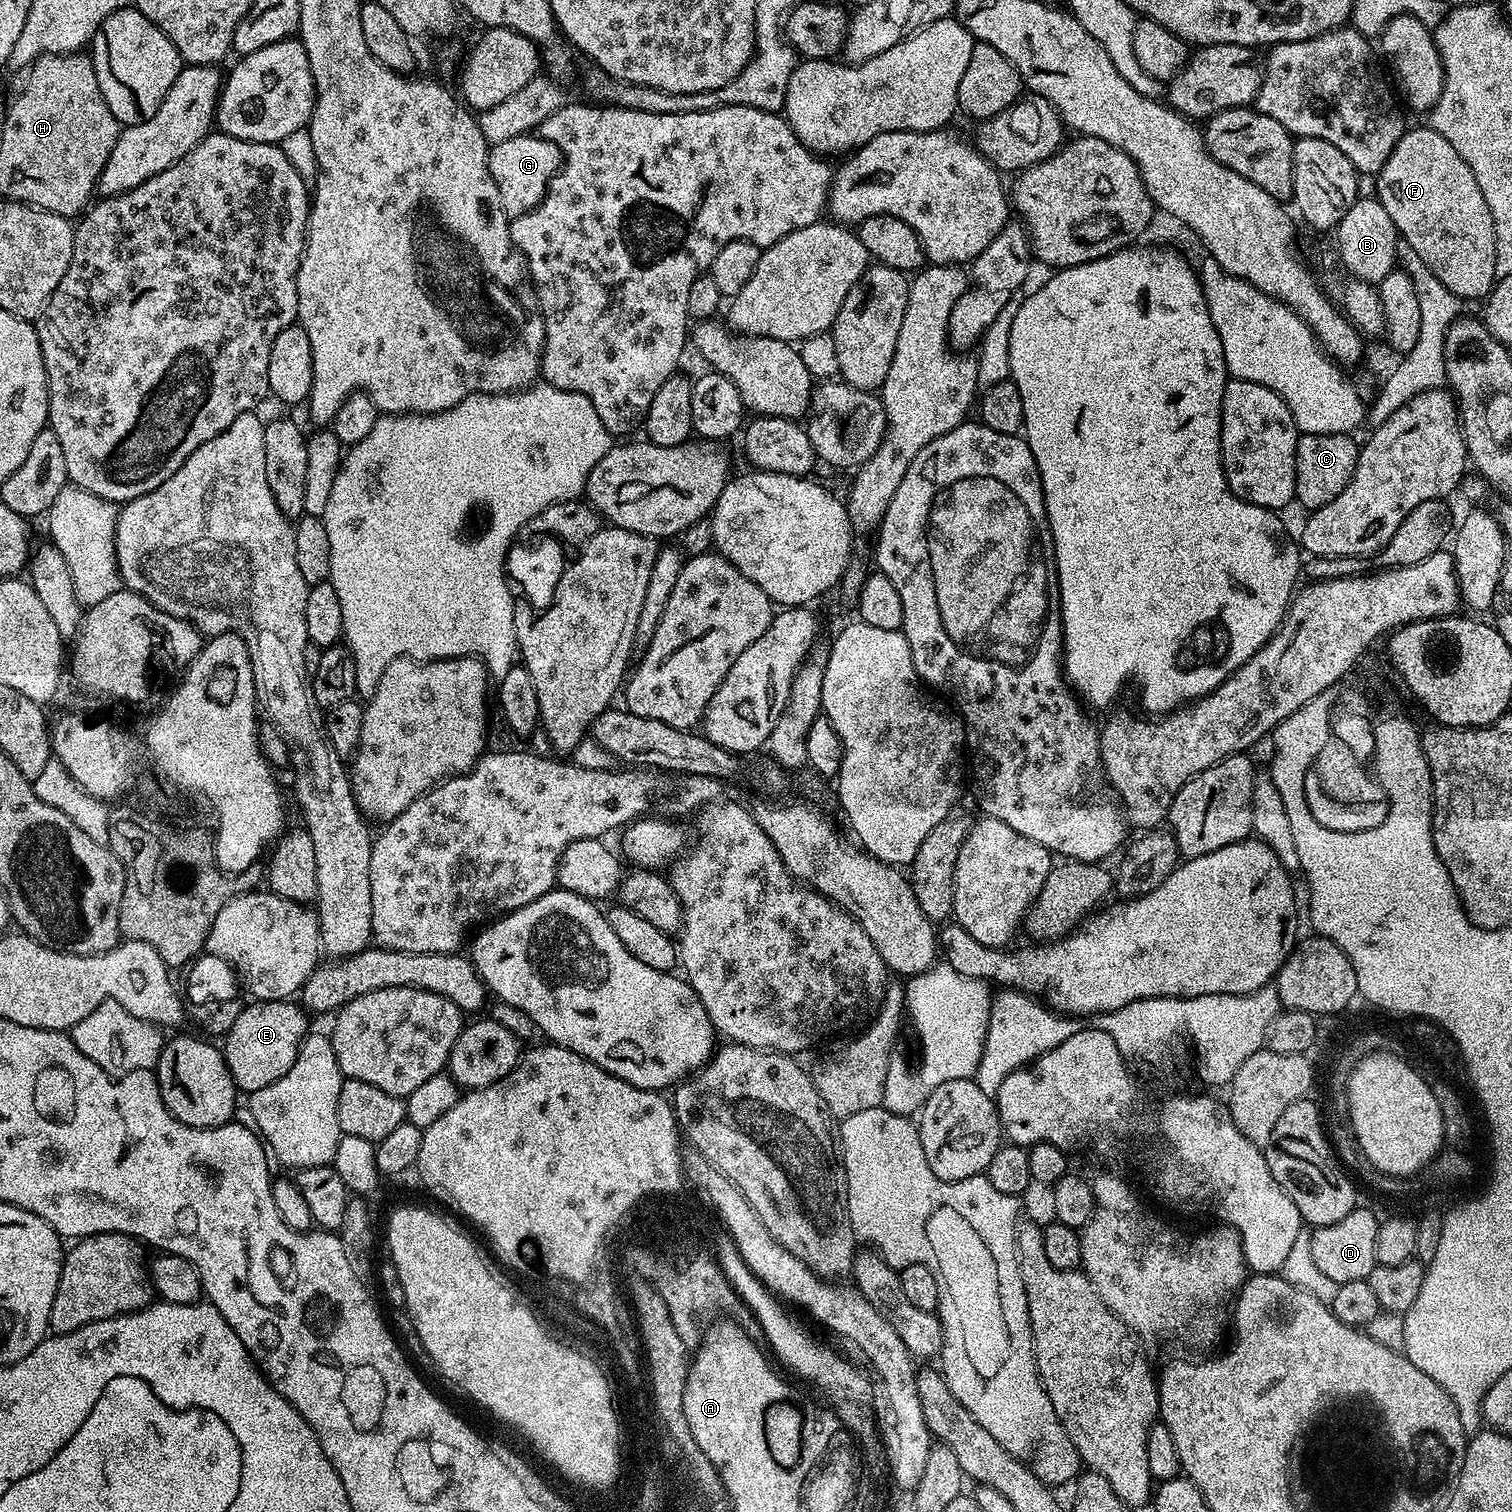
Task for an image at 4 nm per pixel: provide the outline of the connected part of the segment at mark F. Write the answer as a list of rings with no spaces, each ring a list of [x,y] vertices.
[[[1430,126],[1409,127],[1387,159],[1386,165],[1376,174],[1376,198],[1394,222],[1399,237],[1410,243],[1438,280],[1457,297],[1485,299],[1498,279],[1497,236],[1490,206],[1478,187],[1470,166],[1454,146]]]

